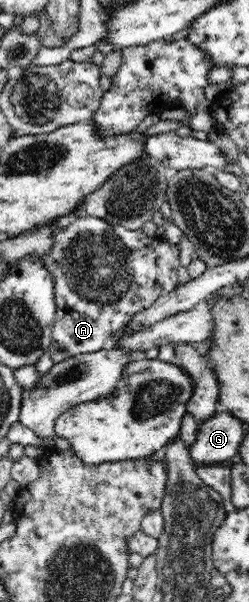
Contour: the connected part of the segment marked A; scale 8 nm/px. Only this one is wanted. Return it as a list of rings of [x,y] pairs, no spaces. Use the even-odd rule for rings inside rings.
[[[97,215],[75,218],[52,232],[52,246],[40,256],[43,266],[54,278],[56,315],[52,324],[52,343],[47,355],[52,362],[65,361],[81,353],[94,353],[107,348],[107,340],[121,330],[132,316],[149,308],[160,296],[171,292],[179,282],[179,250],[161,238],[149,238],[141,229],[129,230],[119,223],[105,222]]]

